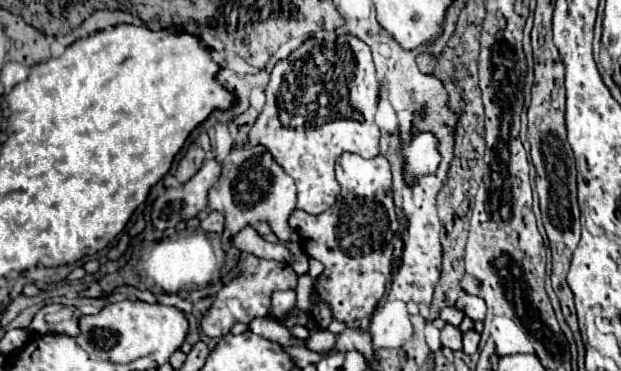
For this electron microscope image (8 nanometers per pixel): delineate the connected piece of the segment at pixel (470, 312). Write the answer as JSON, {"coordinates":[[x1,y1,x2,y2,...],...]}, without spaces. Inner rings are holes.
{"coordinates":[[466,291,460,293,460,297,456,301,456,307,460,311,464,311,464,315,470,317,470,319,474,319,474,321,482,321,484,315,486,315,486,303,484,303,484,299,478,297,478,295,470,295]]}

